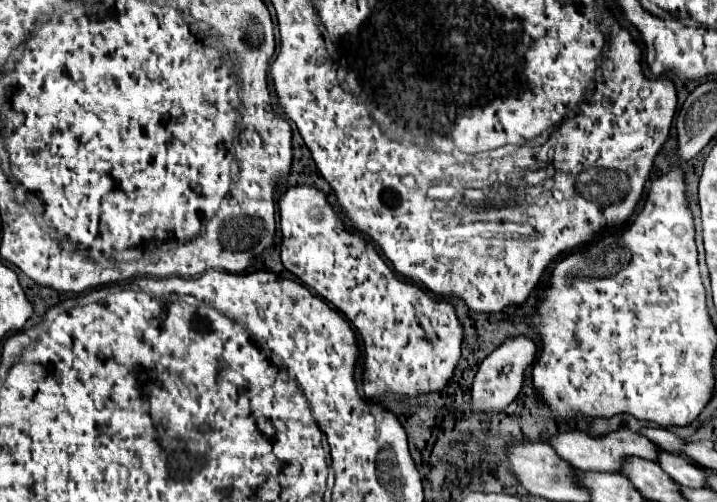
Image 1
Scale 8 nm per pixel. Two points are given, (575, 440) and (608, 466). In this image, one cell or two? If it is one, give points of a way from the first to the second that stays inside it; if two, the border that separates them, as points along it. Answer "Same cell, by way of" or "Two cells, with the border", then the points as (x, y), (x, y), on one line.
Same cell, by way of (591, 456)

